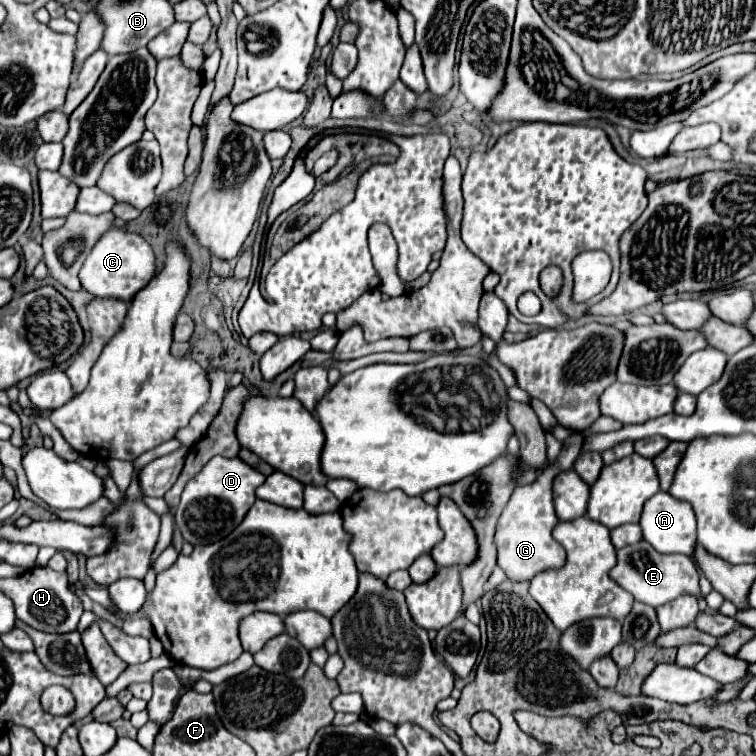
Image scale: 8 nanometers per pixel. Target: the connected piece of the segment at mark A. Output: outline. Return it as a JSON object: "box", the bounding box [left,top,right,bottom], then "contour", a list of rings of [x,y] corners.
{"box":[640,492,696,556],"contour":[[[668,492],[654,494],[646,504],[640,518],[640,526],[644,532],[644,540],[650,542],[662,554],[688,554],[694,556],[696,550],[696,514],[692,514],[692,506],[688,502],[672,498]]]}

